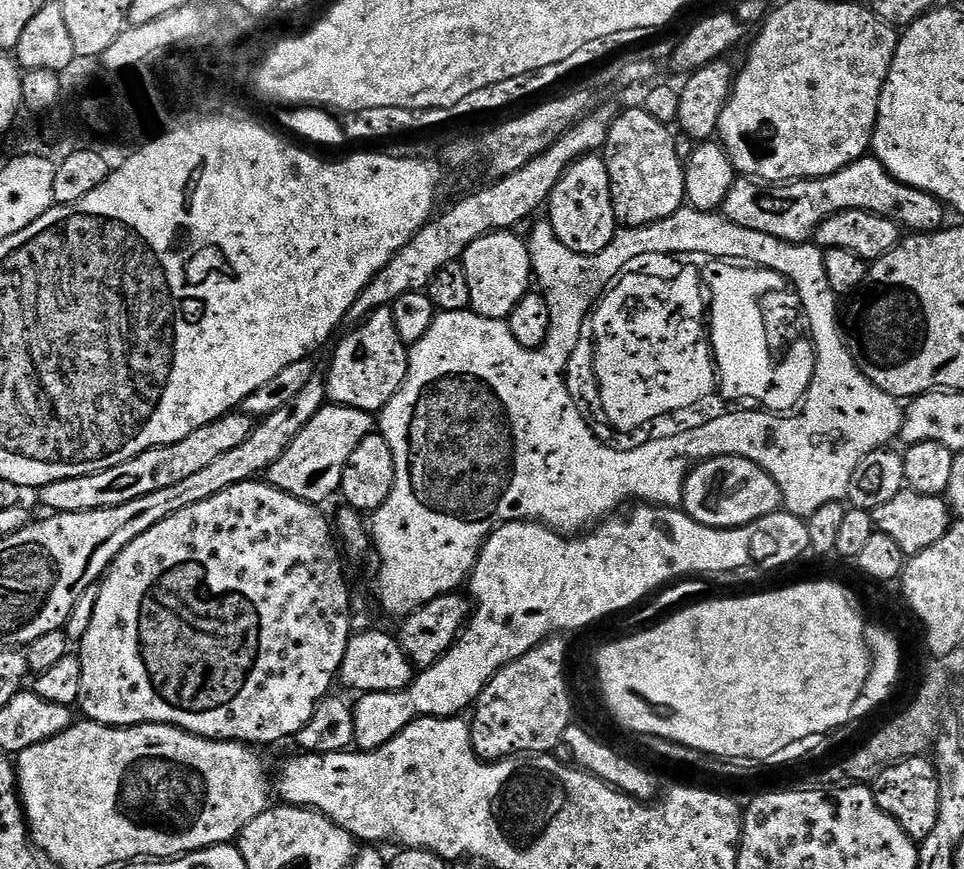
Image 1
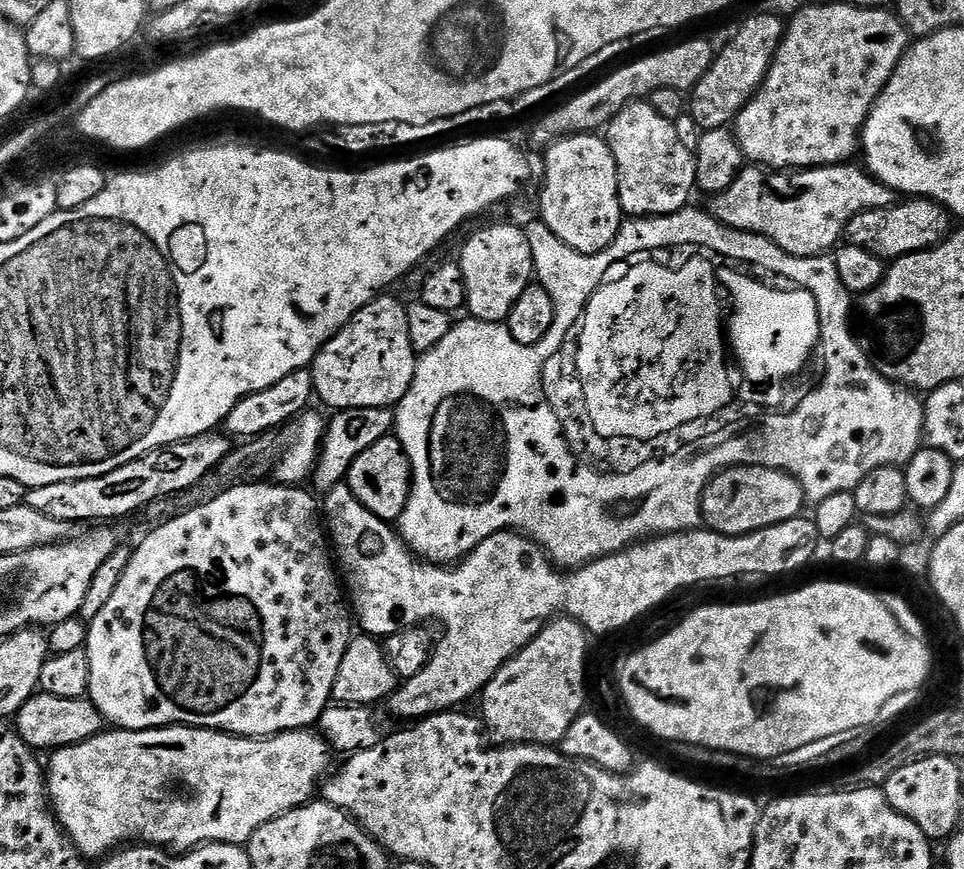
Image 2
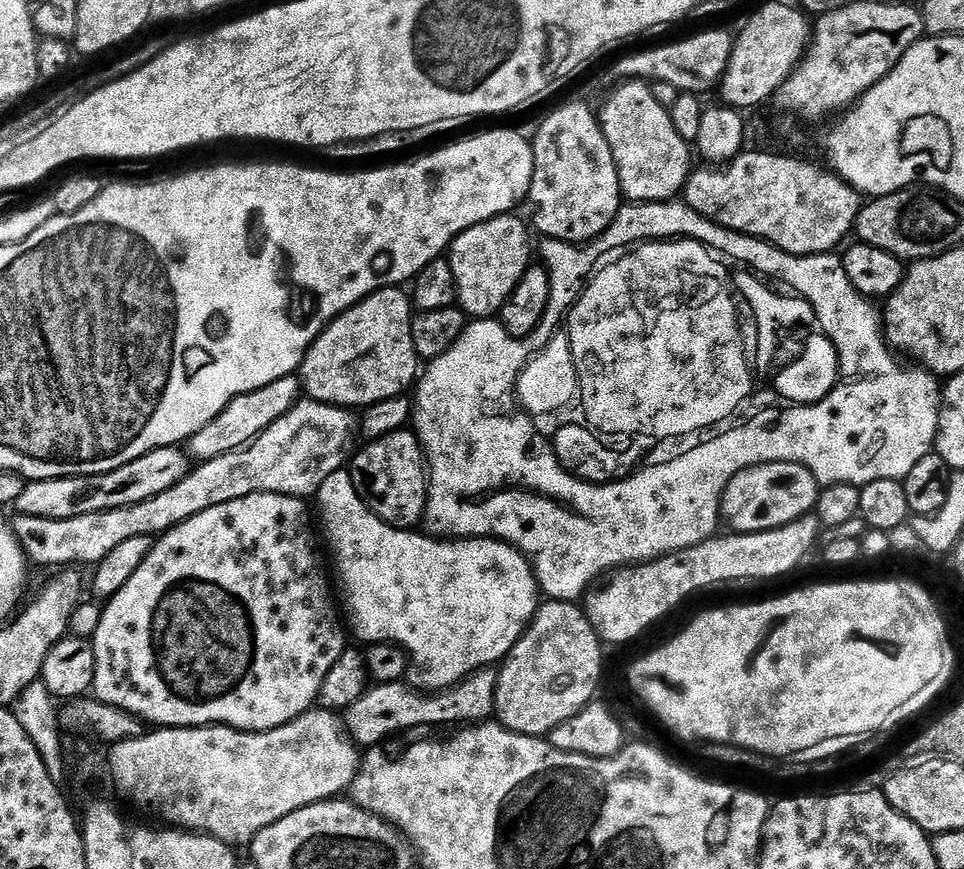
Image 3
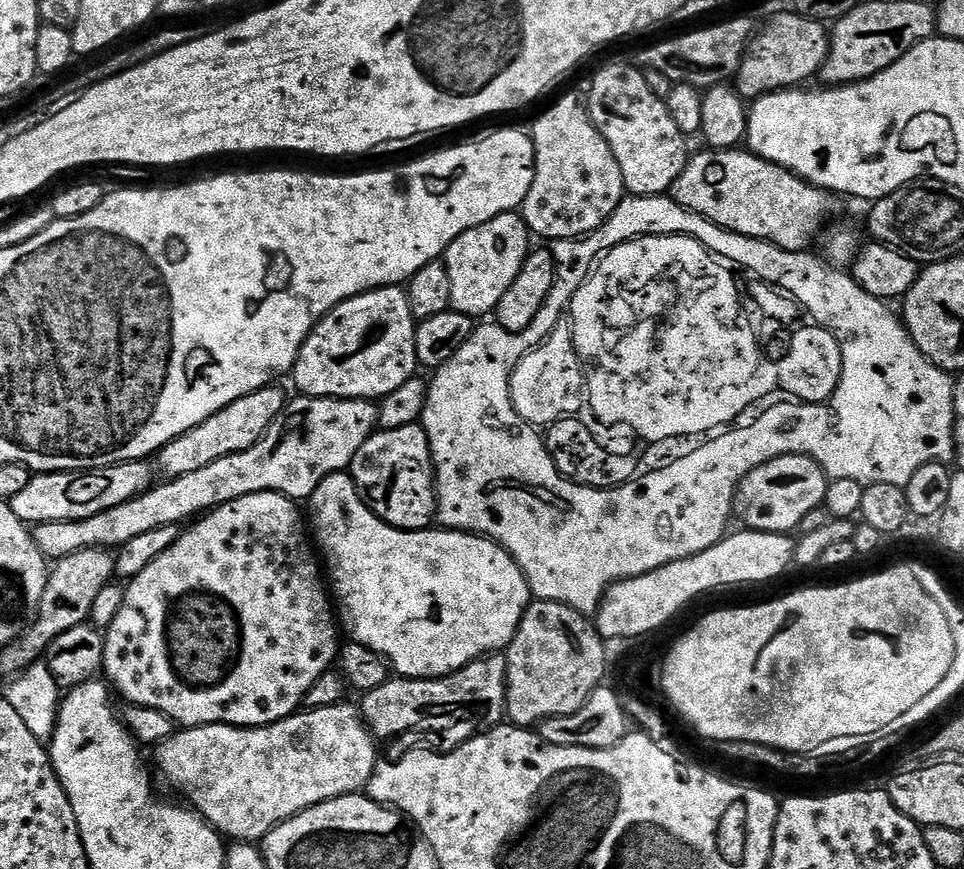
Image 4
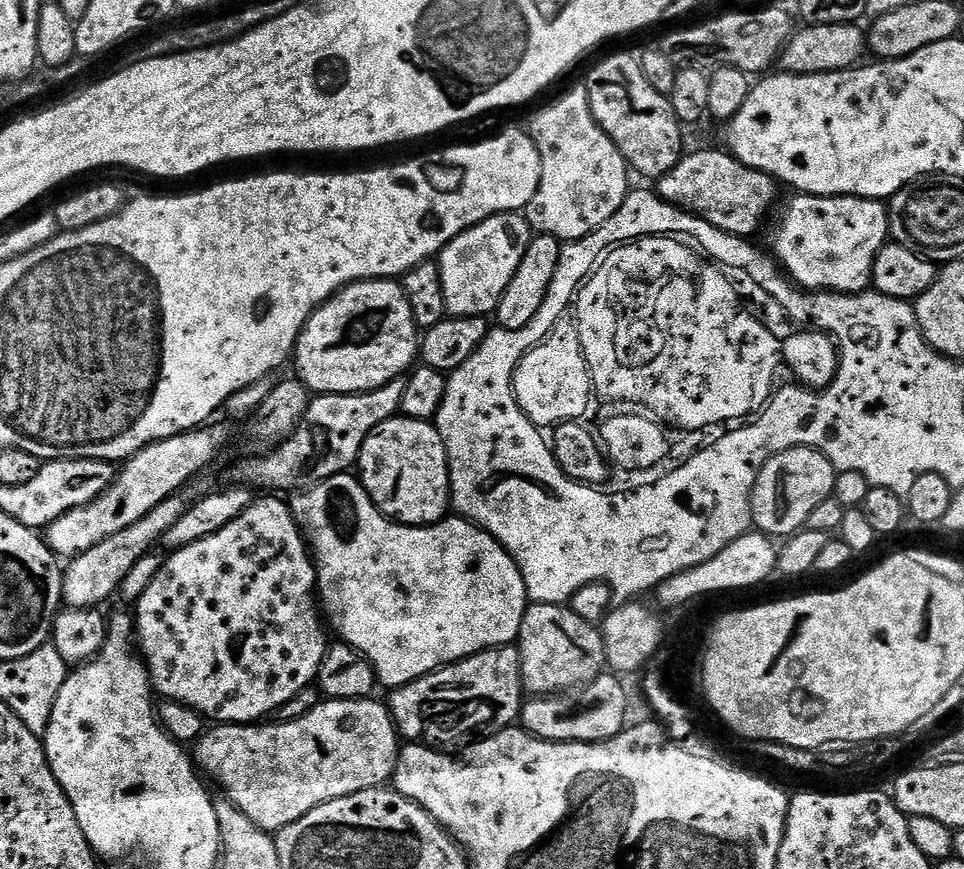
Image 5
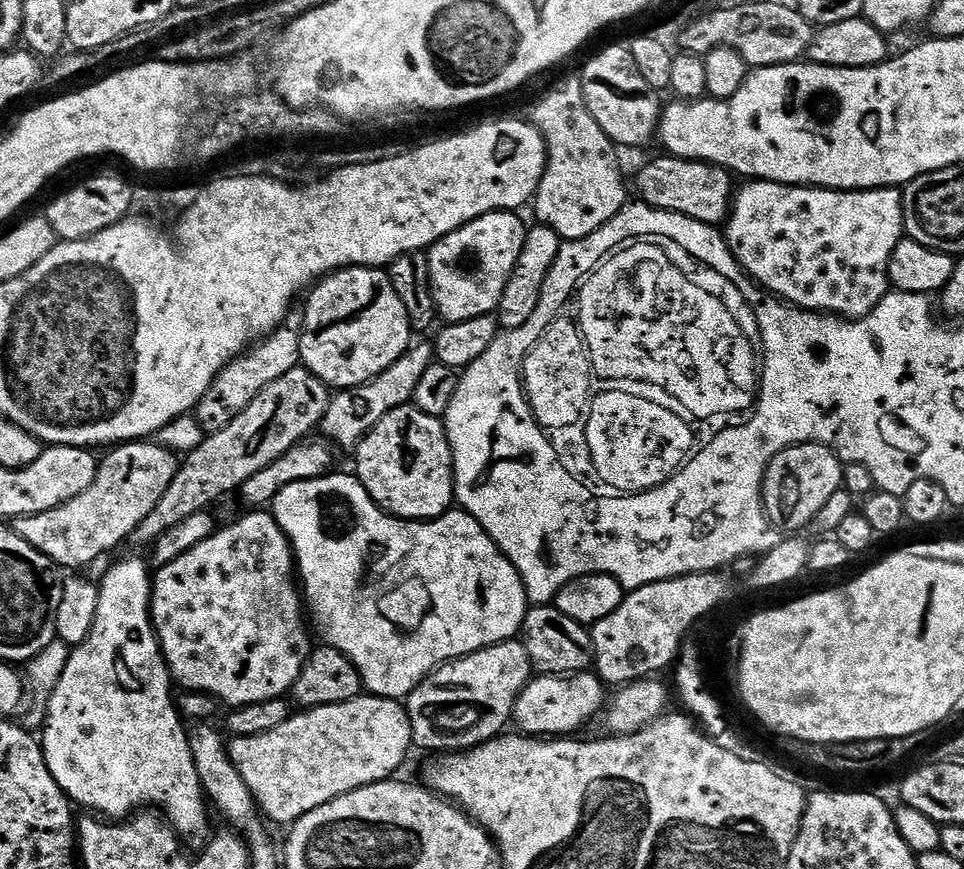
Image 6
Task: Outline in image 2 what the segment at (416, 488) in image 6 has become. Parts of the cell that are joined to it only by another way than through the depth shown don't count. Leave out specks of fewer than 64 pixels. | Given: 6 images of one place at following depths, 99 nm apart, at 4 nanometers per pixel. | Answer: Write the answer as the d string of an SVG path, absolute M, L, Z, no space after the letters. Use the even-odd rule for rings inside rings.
M392 434L378 438L378 442L370 446L370 450L362 450L362 454L354 458L346 483L354 498L358 498L358 502L362 502L362 506L366 506L370 514L385 522L399 521L412 493L412 467L402 442Z

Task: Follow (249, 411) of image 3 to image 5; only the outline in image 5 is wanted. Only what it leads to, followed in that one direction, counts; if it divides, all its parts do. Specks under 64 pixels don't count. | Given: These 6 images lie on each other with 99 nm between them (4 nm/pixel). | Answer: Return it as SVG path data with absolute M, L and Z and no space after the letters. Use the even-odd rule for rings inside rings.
M215 424L193 428L191 432L180 432L177 436L147 444L141 452L123 461L121 468L124 469L121 472L119 469L113 475L112 485L101 496L86 506L71 508L62 514L62 518L43 529L42 539L48 549L60 558L77 556L80 552L90 550L90 546L98 546L98 542L110 538L110 534L118 534L118 530L134 526L134 522L150 514L154 506L177 495L187 480L202 471L223 450L228 432L222 425Z

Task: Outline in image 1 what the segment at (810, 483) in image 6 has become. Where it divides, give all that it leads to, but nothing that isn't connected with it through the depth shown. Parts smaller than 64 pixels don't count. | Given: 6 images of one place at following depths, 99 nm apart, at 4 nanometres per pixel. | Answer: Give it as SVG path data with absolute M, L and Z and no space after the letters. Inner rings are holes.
M719 456L703 460L684 483L683 511L707 528L741 528L758 518L781 511L784 495L778 482L754 462L741 456Z

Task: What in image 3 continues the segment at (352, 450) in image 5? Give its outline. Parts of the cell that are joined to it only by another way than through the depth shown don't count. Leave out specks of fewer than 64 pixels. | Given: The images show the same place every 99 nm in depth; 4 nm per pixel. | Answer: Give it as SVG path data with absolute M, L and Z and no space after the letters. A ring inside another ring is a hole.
M301 398L248 447L197 463L182 482L146 502L65 520L17 515L16 520L11 521L12 533L33 565L45 564L48 568L60 568L63 564L95 566L110 550L126 542L126 538L159 538L174 526L194 518L194 514L202 514L202 510L210 510L210 506L222 506L222 502L234 502L234 498L246 498L246 494L265 492L315 497L322 482L345 467L348 431L354 428L354 420L352 424L348 416L351 415L345 409L334 404Z

